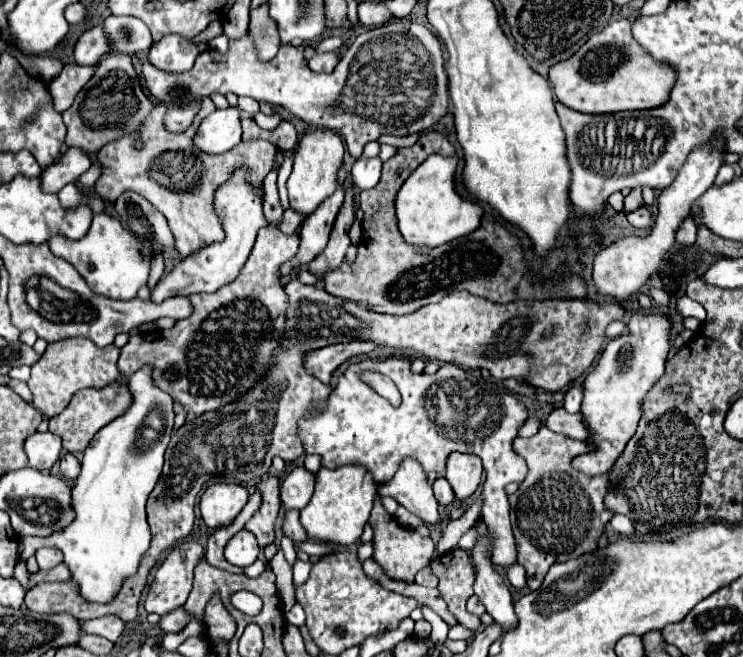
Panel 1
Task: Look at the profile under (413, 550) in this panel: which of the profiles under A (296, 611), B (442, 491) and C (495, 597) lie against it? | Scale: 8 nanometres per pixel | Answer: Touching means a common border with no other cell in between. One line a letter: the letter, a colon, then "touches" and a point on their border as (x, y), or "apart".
A: apart
B: apart
C: apart

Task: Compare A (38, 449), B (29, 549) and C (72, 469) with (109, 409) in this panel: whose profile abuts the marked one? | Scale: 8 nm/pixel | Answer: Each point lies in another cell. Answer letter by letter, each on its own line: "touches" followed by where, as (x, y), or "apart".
A: touches (57, 437)
B: touches (113, 418)
C: touches (70, 452)

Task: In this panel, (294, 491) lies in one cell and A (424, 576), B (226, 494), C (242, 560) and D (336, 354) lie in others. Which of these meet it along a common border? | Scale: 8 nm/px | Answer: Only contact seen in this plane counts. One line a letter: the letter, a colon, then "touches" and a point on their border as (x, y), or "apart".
A: apart
B: apart
C: apart
D: apart

